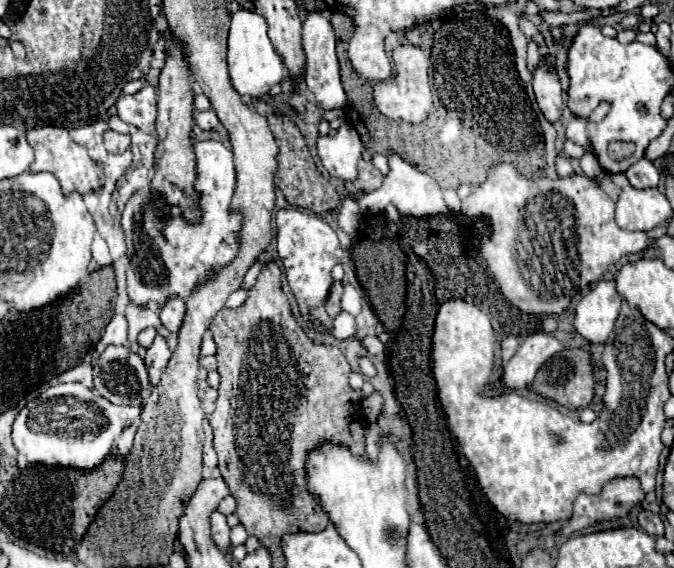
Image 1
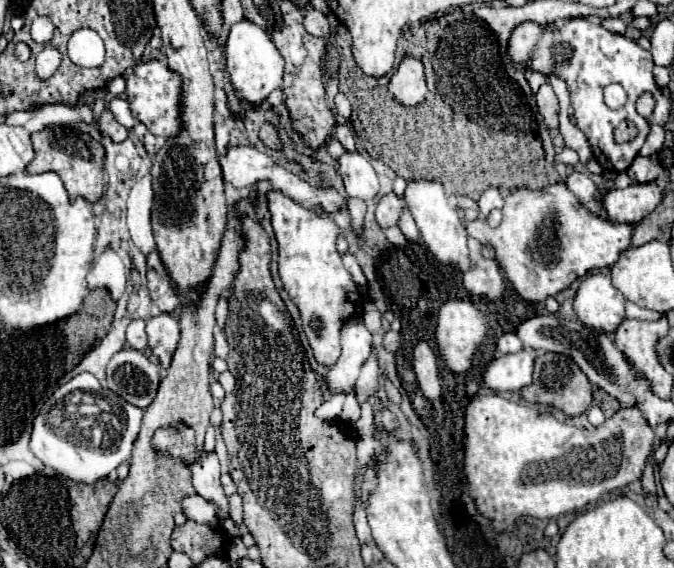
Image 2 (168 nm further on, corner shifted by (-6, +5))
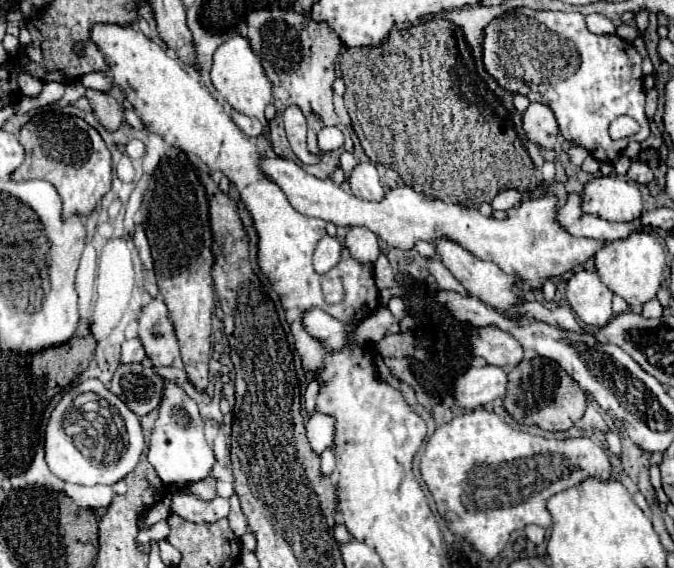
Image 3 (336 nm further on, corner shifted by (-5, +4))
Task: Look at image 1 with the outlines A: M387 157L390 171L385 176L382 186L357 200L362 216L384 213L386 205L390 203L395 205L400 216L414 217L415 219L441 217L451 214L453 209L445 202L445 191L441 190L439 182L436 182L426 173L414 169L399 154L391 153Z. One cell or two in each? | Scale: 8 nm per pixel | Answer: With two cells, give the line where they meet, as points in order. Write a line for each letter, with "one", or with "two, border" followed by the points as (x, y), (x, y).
A: one

